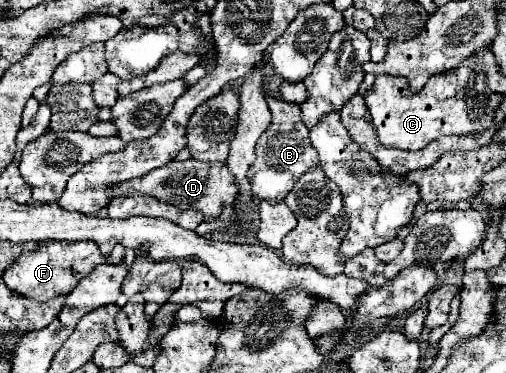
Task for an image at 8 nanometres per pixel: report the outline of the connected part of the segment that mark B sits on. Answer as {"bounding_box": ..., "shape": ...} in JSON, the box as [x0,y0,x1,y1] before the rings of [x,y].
{"bounding_box":[248,96,318,204],"shape":[[[266,96],[266,102],[272,112],[272,124],[268,126],[268,130],[264,132],[264,136],[260,136],[256,144],[256,160],[248,170],[248,180],[252,184],[254,198],[276,204],[286,198],[294,182],[304,172],[308,172],[308,168],[318,164],[318,152],[310,144],[310,130],[304,126],[300,118],[298,104],[292,104],[274,96]]]}

